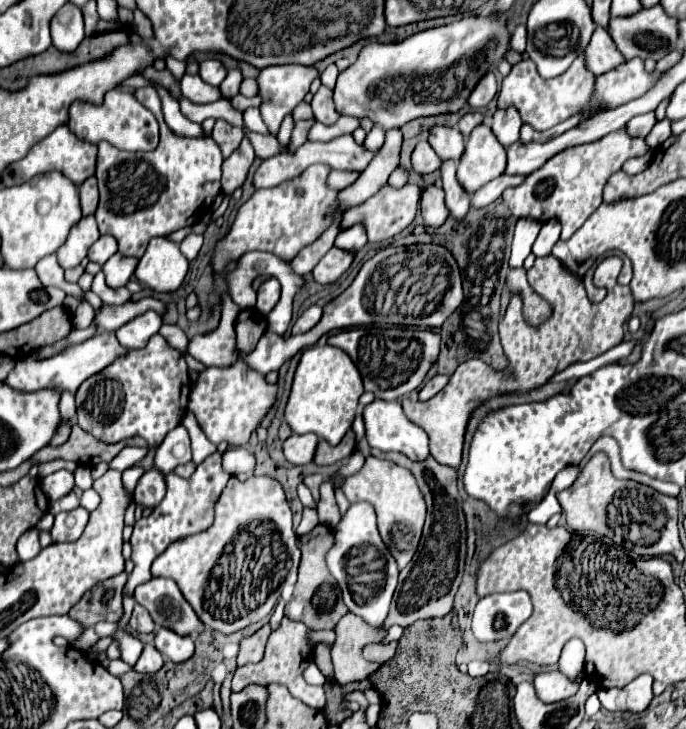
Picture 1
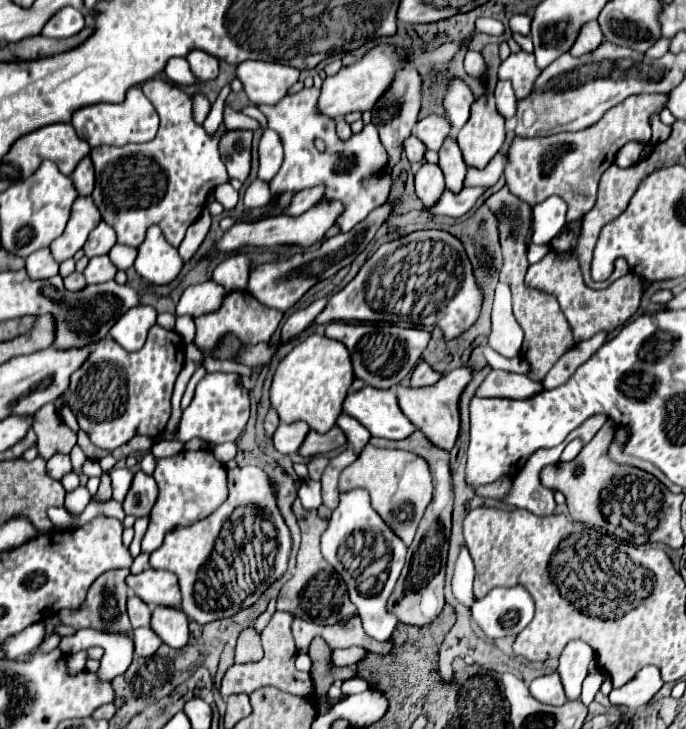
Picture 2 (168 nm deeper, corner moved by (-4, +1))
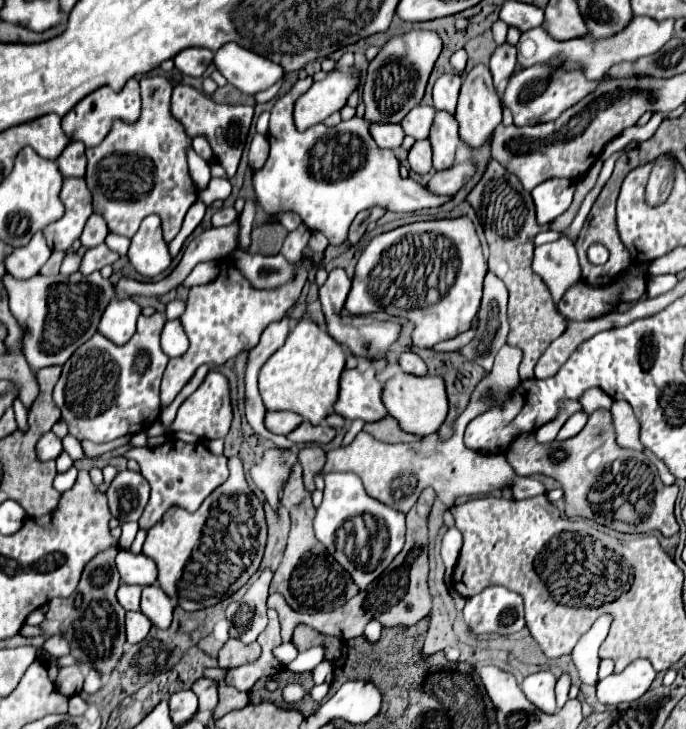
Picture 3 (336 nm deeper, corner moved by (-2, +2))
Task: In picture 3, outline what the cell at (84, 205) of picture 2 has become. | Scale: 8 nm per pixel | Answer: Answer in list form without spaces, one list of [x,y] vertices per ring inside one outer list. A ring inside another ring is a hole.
[[[66,179],[60,197],[66,207],[66,215],[60,221],[48,225],[48,229],[44,229],[50,251],[68,251],[72,243],[80,239],[88,217],[94,213],[92,195],[84,179]]]

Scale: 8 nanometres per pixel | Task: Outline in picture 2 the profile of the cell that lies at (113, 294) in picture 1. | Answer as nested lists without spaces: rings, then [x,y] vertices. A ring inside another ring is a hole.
[[[108,254],[90,258],[86,270],[84,270],[84,278],[88,284],[98,284],[98,282],[108,282],[114,278],[116,274],[116,266],[112,264],[112,260],[108,258]]]

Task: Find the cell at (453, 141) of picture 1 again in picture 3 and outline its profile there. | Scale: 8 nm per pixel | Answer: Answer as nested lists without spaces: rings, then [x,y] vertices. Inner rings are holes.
[[[418,105],[416,109],[412,109],[412,111],[404,117],[404,121],[402,121],[400,125],[402,125],[402,129],[406,131],[406,135],[414,137],[416,141],[424,141],[424,139],[428,139],[428,133],[430,133],[434,115],[436,115],[436,109],[434,109],[434,107]]]

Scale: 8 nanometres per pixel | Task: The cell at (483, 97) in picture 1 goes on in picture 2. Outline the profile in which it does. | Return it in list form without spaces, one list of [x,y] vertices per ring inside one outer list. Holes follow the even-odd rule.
[[[470,50],[470,52],[466,54],[466,60],[464,60],[464,70],[466,70],[470,76],[474,76],[474,78],[484,76],[486,64],[484,64],[484,60],[482,60],[482,54]]]

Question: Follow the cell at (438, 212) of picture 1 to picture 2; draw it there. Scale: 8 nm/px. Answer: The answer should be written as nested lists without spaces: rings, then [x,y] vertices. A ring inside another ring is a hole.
[[[424,162],[420,170],[414,174],[414,182],[416,182],[416,194],[424,206],[432,206],[444,190],[444,176],[438,164]]]

